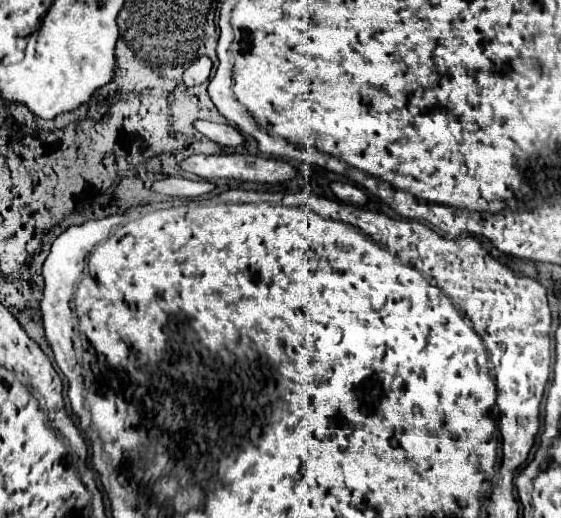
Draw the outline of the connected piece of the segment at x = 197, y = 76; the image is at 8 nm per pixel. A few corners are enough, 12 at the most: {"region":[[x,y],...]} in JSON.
{"region":[[200,57],[184,71],[184,85],[196,87],[208,81],[212,61]]}

